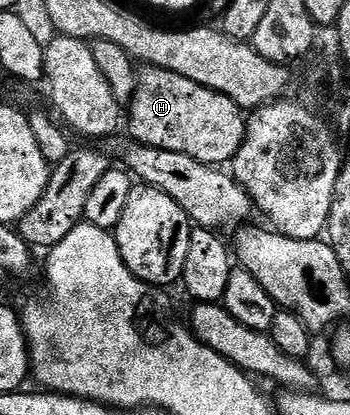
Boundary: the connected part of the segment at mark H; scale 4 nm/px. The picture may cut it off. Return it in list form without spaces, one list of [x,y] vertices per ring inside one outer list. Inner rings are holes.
[[[142,67],[137,73],[137,89],[133,95],[133,100],[127,106],[127,128],[131,131],[132,139],[138,140],[141,144],[147,146],[155,146],[159,150],[175,150],[175,154],[191,154],[191,158],[195,158],[199,162],[210,166],[225,166],[232,161],[233,156],[239,150],[239,146],[243,146],[245,141],[245,122],[246,113],[235,102],[231,102],[231,98],[227,98],[227,94],[219,94],[215,90],[211,90],[207,86],[199,86],[199,82],[191,82],[191,78],[183,78],[183,74],[175,74],[171,70],[163,70],[162,68]]]

